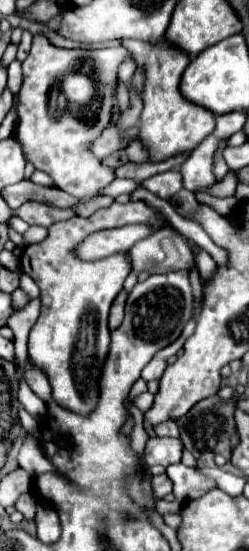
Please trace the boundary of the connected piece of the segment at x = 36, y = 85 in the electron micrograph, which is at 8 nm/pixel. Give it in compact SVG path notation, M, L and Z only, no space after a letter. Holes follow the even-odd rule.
M35 35L31 51L23 61L17 137L21 139L25 161L47 173L61 191L76 198L95 196L115 179L115 171L103 165L101 159L97 159L89 149L103 129L111 125L119 81L117 71L127 57L131 57L131 53L123 45L97 51L59 49L53 47L45 37ZM53 91L65 95L65 99L71 103L63 113L65 119L69 119L69 125L51 125L49 101Z

